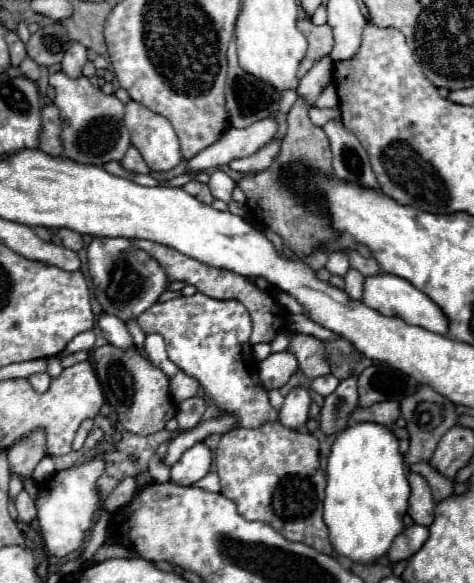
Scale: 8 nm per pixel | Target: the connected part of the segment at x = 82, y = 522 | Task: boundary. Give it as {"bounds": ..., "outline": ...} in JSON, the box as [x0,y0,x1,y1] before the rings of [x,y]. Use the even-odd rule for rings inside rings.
{"bounds":[37,458,103,558],"outline":[[[93,458],[89,462],[83,462],[79,466],[65,468],[53,476],[53,482],[45,486],[47,490],[41,490],[37,498],[37,518],[41,536],[45,540],[45,546],[51,556],[65,558],[73,552],[77,552],[87,538],[87,532],[91,530],[95,522],[95,512],[99,508],[101,496],[97,488],[97,478],[103,474],[103,462],[99,458]]]}

